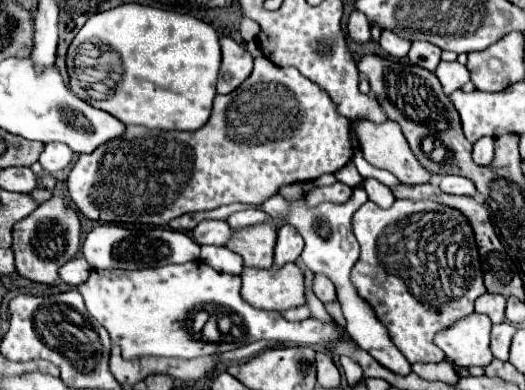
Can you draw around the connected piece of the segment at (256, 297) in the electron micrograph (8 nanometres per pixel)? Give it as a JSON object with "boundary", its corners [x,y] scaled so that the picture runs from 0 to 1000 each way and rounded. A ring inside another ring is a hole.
{"boundary":[[[562,674],[516,690],[463,685],[459,762],[493,792],[547,797],[577,782],[577,695]]]}

